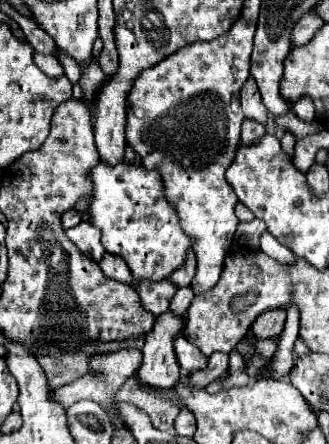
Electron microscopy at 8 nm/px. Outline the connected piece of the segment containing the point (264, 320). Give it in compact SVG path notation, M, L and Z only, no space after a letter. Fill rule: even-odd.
M273 309L273 311L265 311L263 315L259 315L253 323L253 333L259 339L267 339L267 337L275 337L283 331L285 325L285 309Z

